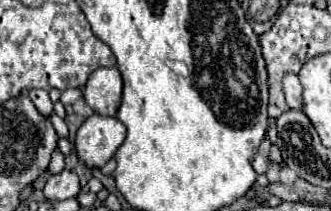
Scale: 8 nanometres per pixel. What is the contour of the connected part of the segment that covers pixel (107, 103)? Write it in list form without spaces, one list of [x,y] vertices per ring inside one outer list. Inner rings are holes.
[[[113,66],[113,68],[95,70],[87,80],[83,96],[85,96],[85,102],[97,114],[115,116],[121,104],[121,92],[123,92],[123,80],[119,70]]]

